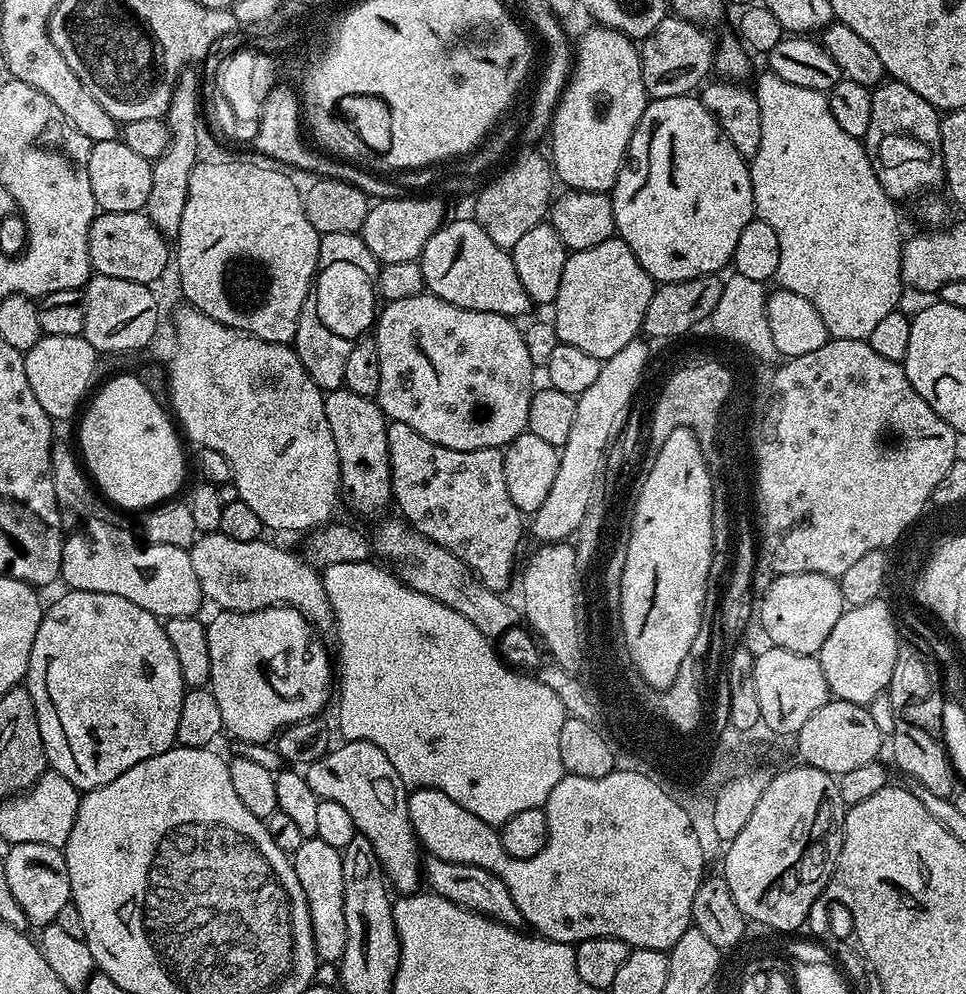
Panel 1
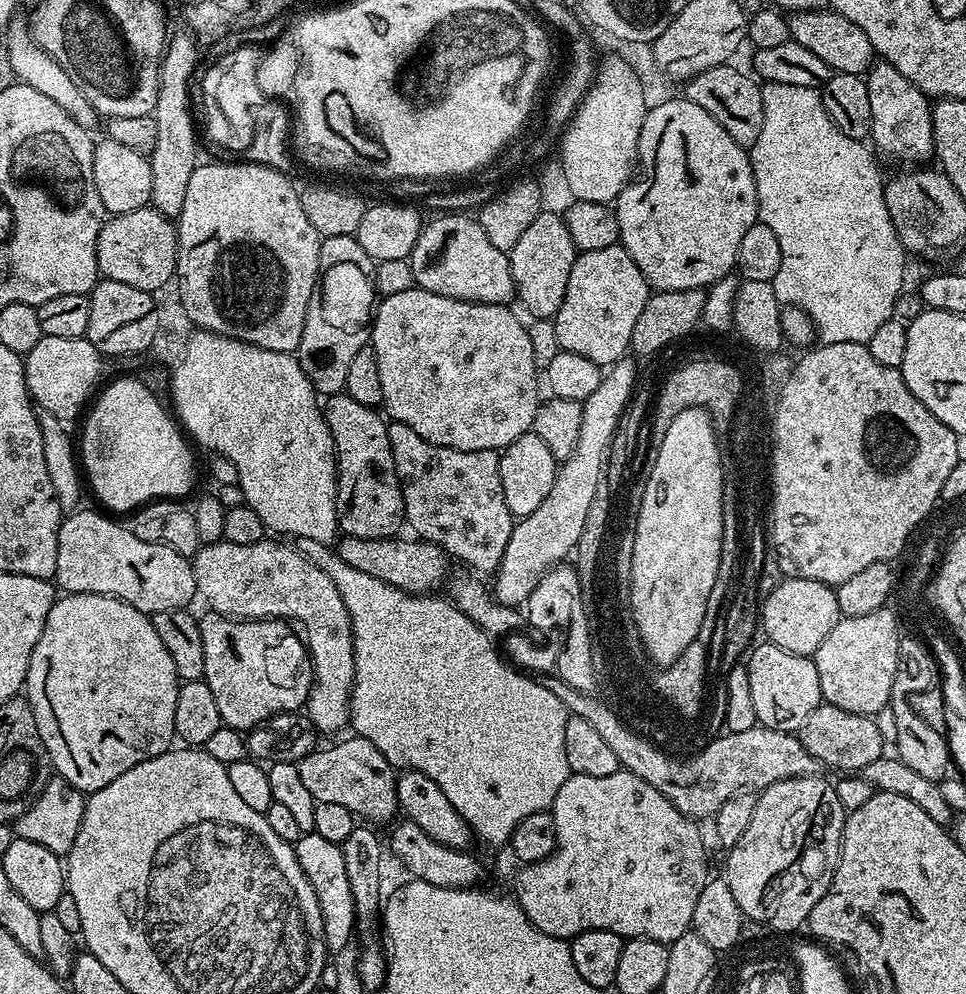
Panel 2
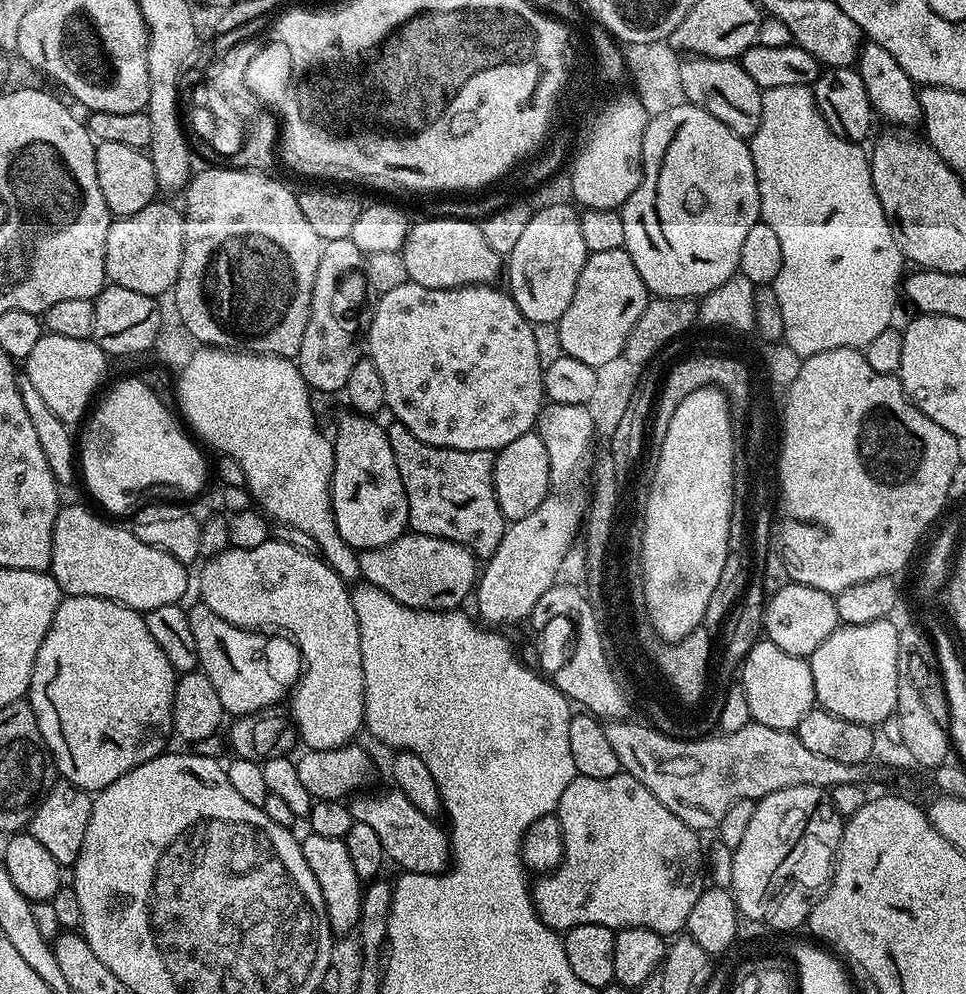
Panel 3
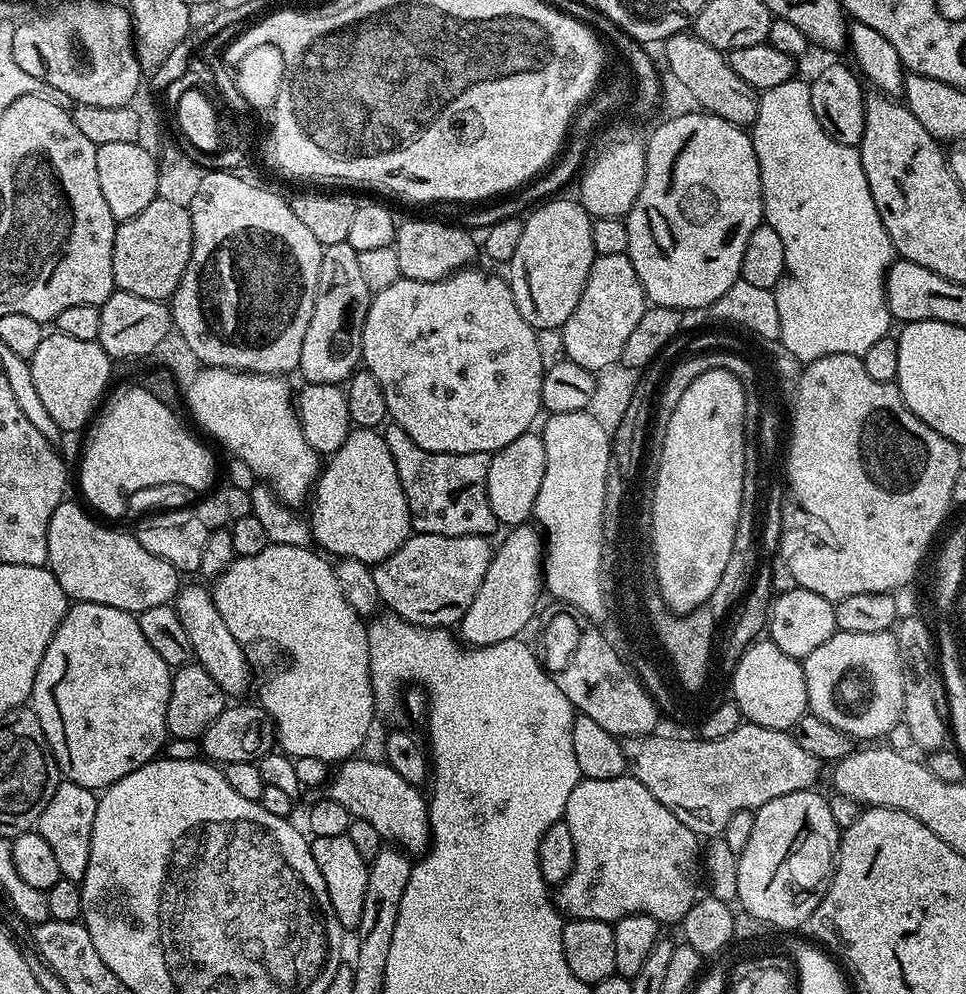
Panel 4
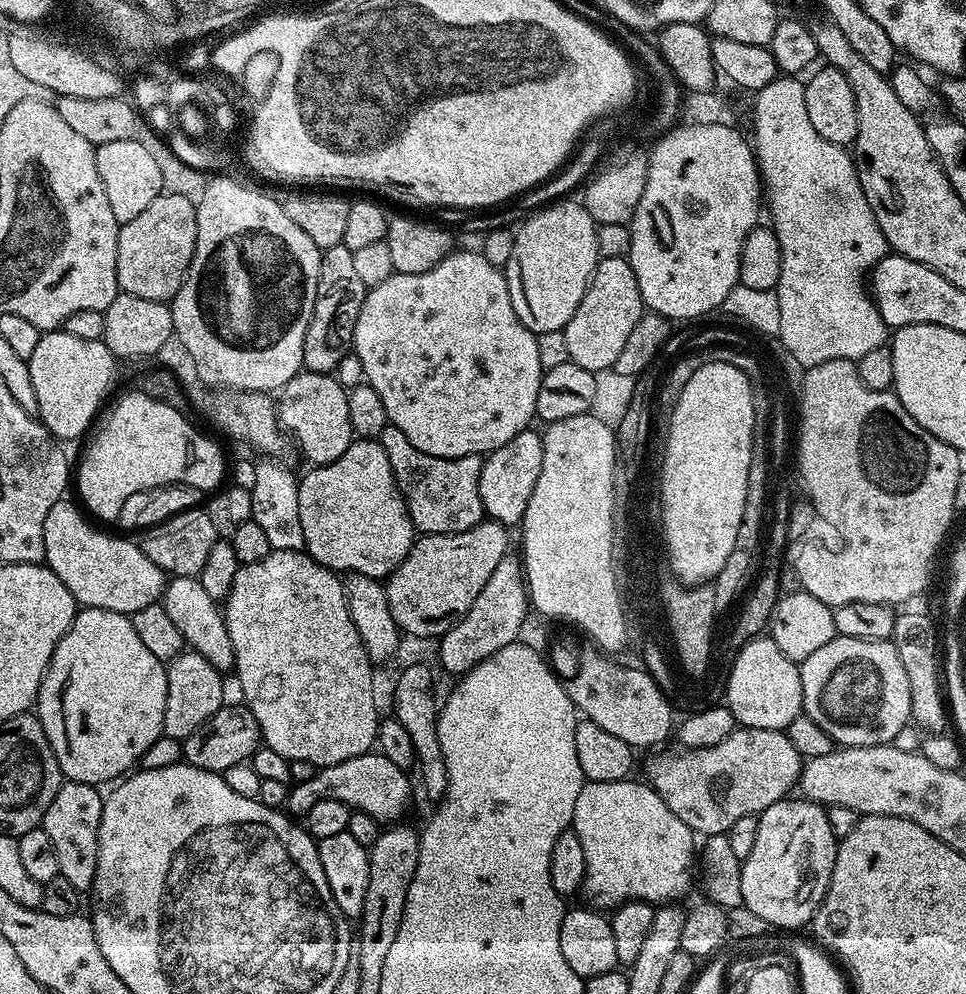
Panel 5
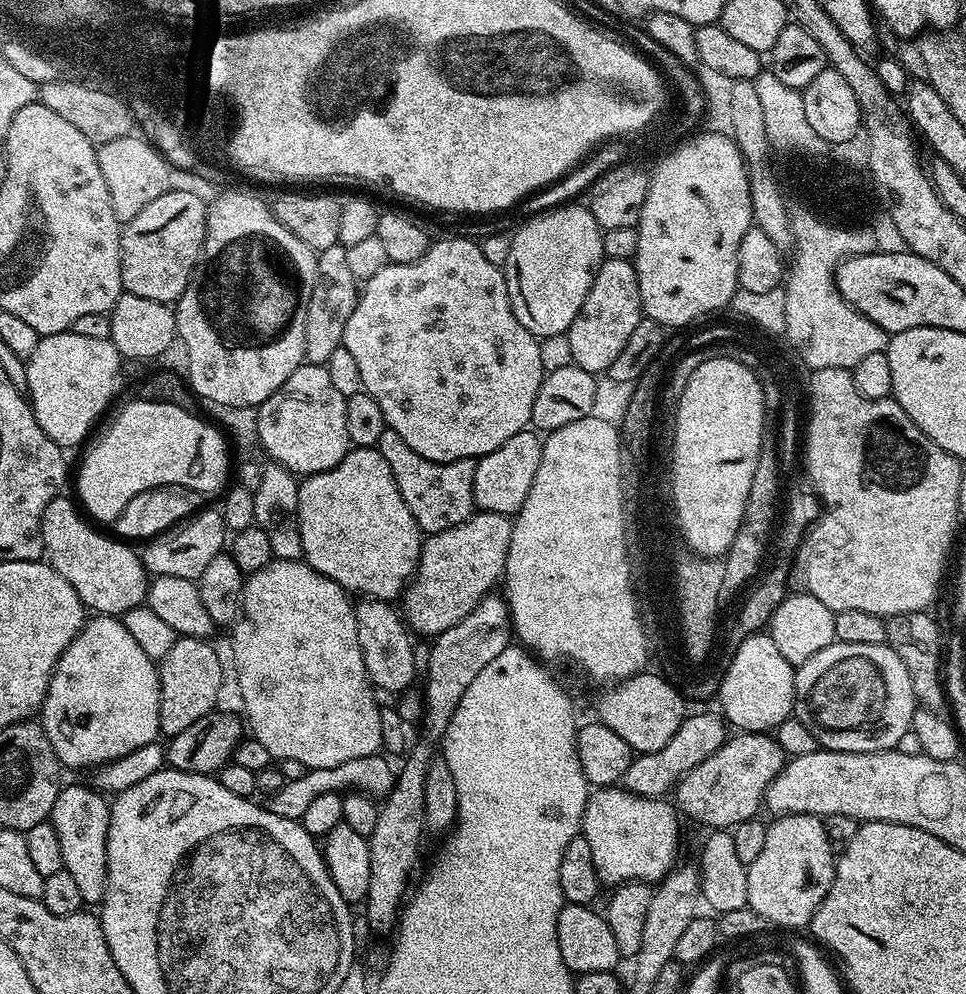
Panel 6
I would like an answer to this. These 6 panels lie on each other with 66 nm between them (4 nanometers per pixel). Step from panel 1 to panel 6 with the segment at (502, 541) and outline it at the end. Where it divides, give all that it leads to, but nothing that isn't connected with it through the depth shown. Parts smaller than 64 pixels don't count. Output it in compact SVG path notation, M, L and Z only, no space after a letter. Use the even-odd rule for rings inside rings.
M385 427L378 447L390 470L394 470L394 482L398 482L402 502L410 506L410 514L414 514L414 522L418 522L421 533L448 531L473 514L475 459L430 462L422 458L422 454L414 454L414 450L410 450L410 446L389 427Z

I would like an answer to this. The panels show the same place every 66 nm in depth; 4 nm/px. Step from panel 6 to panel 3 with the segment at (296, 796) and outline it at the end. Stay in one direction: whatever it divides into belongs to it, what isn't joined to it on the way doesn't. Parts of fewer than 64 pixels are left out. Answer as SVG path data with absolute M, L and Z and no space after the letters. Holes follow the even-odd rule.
M399 790L391 791L380 792L376 796L353 795L350 800L353 821L372 827L382 842L385 857L393 860L405 873L445 871L450 864L449 833L445 829L443 832L433 817L422 814L406 794Z

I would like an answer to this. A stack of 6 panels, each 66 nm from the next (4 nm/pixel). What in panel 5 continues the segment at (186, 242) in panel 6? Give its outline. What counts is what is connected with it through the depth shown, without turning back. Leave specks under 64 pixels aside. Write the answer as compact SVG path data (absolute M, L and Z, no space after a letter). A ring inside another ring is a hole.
M161 195L138 218L130 218L125 224L116 229L114 242L114 278L116 287L126 294L134 294L134 298L146 298L146 302L163 304L171 301L178 290L178 282L182 282L188 260L192 256L192 239L194 226L192 225L192 209L183 199L175 196Z

